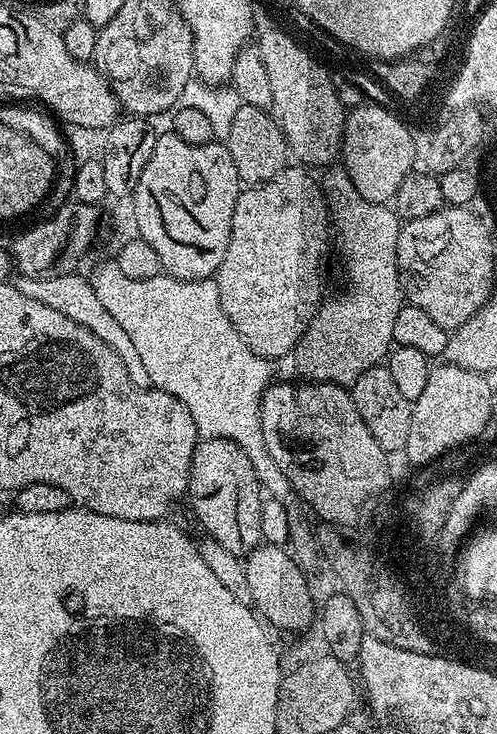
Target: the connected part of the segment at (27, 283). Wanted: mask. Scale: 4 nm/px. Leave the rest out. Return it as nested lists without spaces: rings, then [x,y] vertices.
[[[56,272],[43,277],[17,275],[14,283],[16,288],[26,297],[34,298],[35,301],[42,302],[43,305],[49,306],[52,310],[57,310],[58,313],[67,316],[71,321],[86,326],[98,338],[102,338],[102,342],[106,342],[122,358],[132,385],[139,388],[151,385],[149,374],[146,373],[146,366],[142,365],[142,358],[139,357],[138,350],[133,348],[126,331],[122,330],[116,319],[102,306],[102,302],[94,294],[91,281],[86,276],[82,277],[78,275],[78,272]]]

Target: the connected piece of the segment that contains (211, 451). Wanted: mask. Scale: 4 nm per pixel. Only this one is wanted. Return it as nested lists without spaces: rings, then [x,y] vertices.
[[[213,436],[197,443],[189,464],[186,500],[197,516],[199,527],[208,531],[207,535],[219,546],[239,558],[247,557],[262,543],[258,526],[262,481],[254,474],[255,466],[233,440]]]

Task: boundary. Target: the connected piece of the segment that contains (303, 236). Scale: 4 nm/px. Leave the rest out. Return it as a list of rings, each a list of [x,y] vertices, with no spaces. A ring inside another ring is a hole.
[[[285,166],[266,183],[248,186],[241,191],[234,202],[230,242],[224,255],[225,261],[236,268],[222,266],[214,277],[217,296],[226,318],[233,324],[234,330],[238,330],[242,342],[246,342],[254,354],[265,358],[279,358],[288,353],[300,340],[300,335],[322,300],[320,263],[324,260],[328,232],[330,236],[330,213],[324,203],[321,185],[317,181],[315,184],[304,173],[307,171],[303,167],[295,167]]]

